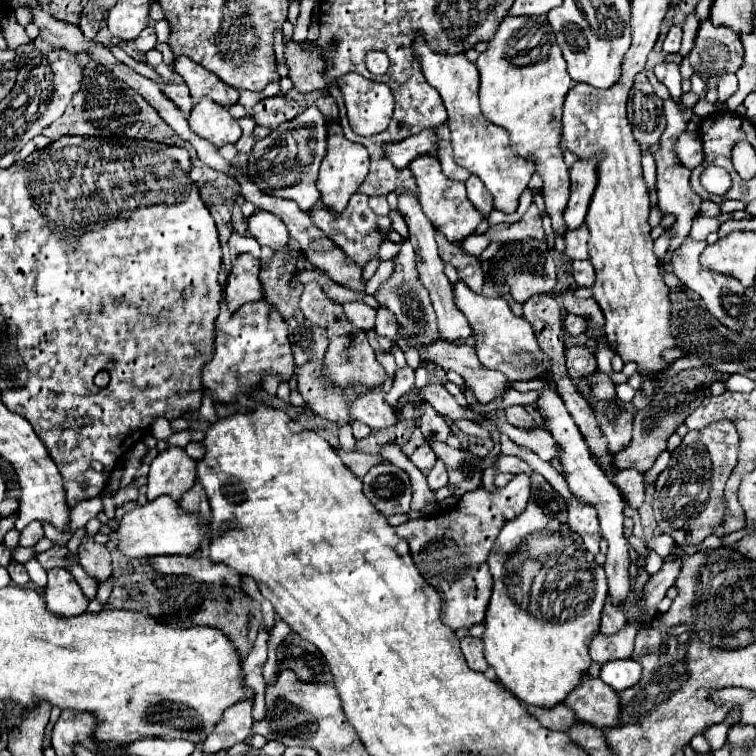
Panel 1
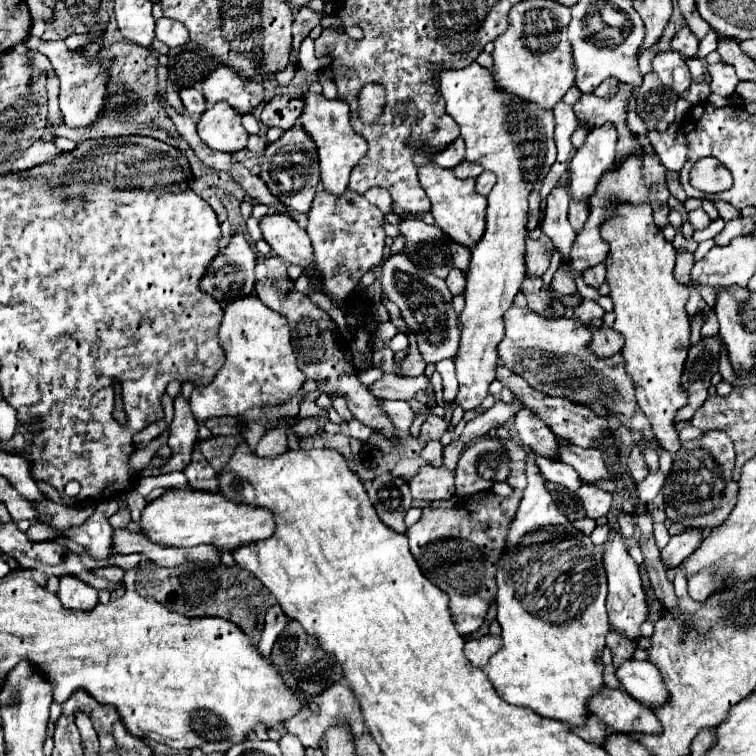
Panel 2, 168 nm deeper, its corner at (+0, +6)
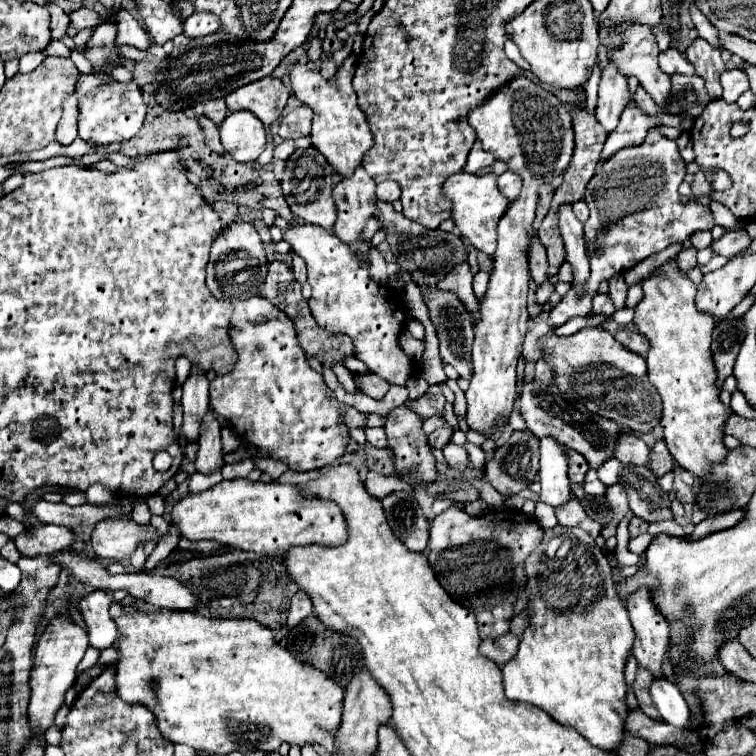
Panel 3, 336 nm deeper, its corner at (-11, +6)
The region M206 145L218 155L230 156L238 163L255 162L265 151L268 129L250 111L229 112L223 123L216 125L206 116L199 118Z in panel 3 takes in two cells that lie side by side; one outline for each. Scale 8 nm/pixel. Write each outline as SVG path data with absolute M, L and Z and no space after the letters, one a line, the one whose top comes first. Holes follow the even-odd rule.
M250 111L229 112L219 125L221 143L230 156L238 163L255 162L265 151L268 129Z
M201 116L199 122L202 126L206 145L208 145L209 149L212 149L212 151L215 151L218 155L226 156L226 150L224 150L224 146L221 143L219 125L216 125L206 116Z

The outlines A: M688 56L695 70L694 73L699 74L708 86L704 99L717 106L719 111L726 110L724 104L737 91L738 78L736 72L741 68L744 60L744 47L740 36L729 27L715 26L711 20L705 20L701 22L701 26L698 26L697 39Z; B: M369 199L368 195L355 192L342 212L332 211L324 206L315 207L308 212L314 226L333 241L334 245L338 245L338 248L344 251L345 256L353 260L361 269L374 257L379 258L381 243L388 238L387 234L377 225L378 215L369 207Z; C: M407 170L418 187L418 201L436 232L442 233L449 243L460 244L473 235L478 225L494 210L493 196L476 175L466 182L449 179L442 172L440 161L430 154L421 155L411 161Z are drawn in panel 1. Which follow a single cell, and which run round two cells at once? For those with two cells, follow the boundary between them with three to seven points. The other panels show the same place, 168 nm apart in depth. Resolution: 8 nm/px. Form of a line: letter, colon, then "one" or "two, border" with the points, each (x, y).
A: two, border (735, 72), (725, 72), (717, 80), (715, 96), (723, 104)
B: one
C: two, border (465, 182), (465, 192), (468, 199), (484, 217)

